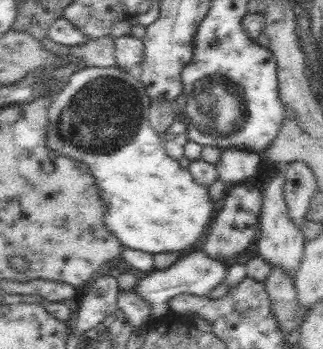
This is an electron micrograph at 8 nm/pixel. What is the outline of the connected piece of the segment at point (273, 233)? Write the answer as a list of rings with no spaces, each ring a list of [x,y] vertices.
[[[284,168],[268,181],[266,189],[262,187],[261,194],[263,199],[258,226],[262,233],[258,241],[258,255],[262,256],[272,267],[280,266],[294,277],[300,269],[305,242],[302,230],[288,214],[288,204],[284,200]]]

